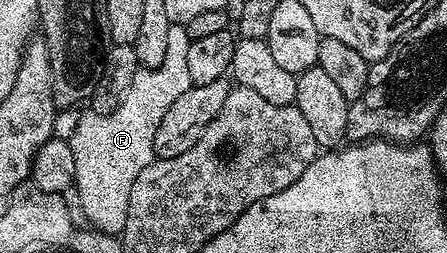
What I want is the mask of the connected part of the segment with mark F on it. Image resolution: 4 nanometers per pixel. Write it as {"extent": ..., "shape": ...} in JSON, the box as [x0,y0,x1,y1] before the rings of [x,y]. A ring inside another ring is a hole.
{"extent":[67,24,194,235],"shape":[[[170,24],[167,31],[167,55],[154,69],[138,68],[127,95],[111,111],[111,115],[95,115],[91,111],[77,121],[73,134],[67,137],[75,155],[73,185],[78,191],[86,222],[94,230],[119,235],[127,227],[127,207],[131,199],[131,183],[155,160],[155,131],[167,115],[167,107],[194,84],[187,72],[187,47],[190,40],[185,26]]]}

